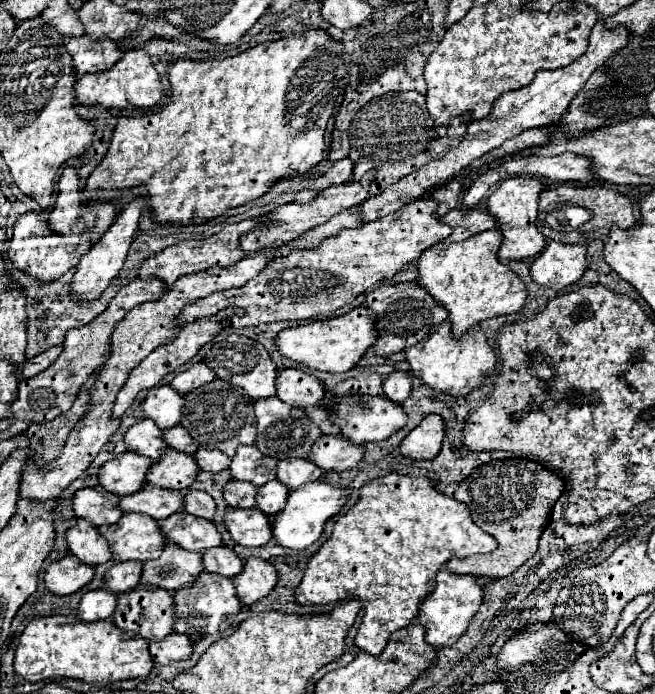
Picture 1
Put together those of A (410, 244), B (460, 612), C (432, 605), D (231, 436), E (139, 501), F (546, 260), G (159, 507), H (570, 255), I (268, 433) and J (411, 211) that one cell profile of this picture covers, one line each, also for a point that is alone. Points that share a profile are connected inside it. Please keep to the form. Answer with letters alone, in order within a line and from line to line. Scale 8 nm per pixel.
A J
B C
D
E G
F H
I

